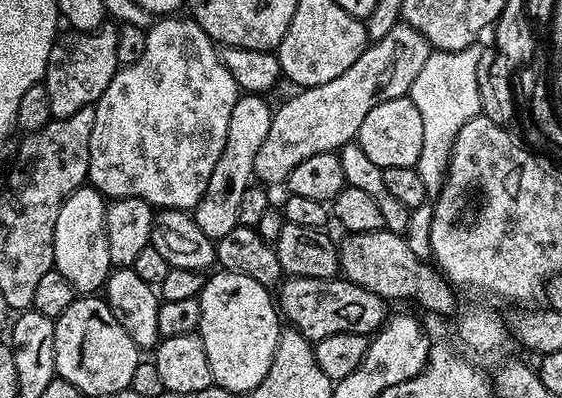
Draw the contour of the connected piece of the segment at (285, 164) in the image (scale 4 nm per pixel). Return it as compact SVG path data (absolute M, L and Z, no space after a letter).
M399 22L394 25L388 36L371 41L366 51L344 72L344 76L336 76L336 80L328 80L328 84L316 84L299 89L282 107L273 111L272 128L268 128L268 136L256 156L254 176L259 183L274 188L274 185L285 183L287 176L296 168L296 164L308 160L308 156L316 156L320 152L337 152L349 142L355 141L360 132L360 124L364 124L364 116L376 108L384 100L405 98L410 93L416 76L420 76L420 68L424 68L424 60L432 52L430 41L410 25Z

